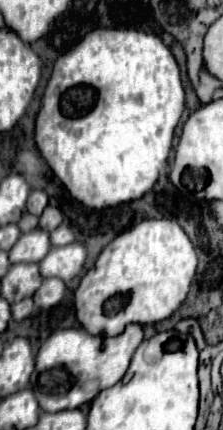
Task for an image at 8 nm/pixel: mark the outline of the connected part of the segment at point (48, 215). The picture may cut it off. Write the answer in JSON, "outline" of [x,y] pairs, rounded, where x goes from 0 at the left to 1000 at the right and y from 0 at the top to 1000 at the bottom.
{"outline":[[[211,477],[202,491],[193,491],[193,500],[175,505],[175,533],[211,533],[211,542],[220,542],[220,537],[238,537],[247,528],[265,528],[274,514],[283,514],[274,491],[265,491],[256,481]]]}

